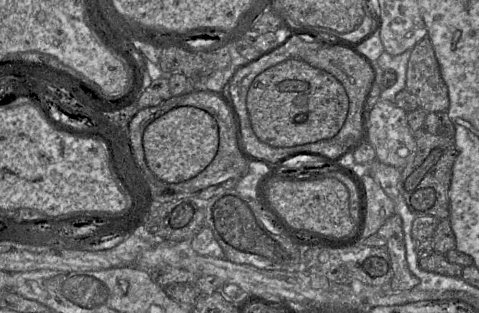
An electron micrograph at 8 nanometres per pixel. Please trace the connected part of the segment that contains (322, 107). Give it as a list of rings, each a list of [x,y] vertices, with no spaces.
[[[288,59],[253,80],[246,105],[253,132],[260,141],[272,147],[292,147],[337,135],[348,115],[349,98],[331,74],[301,59]]]

